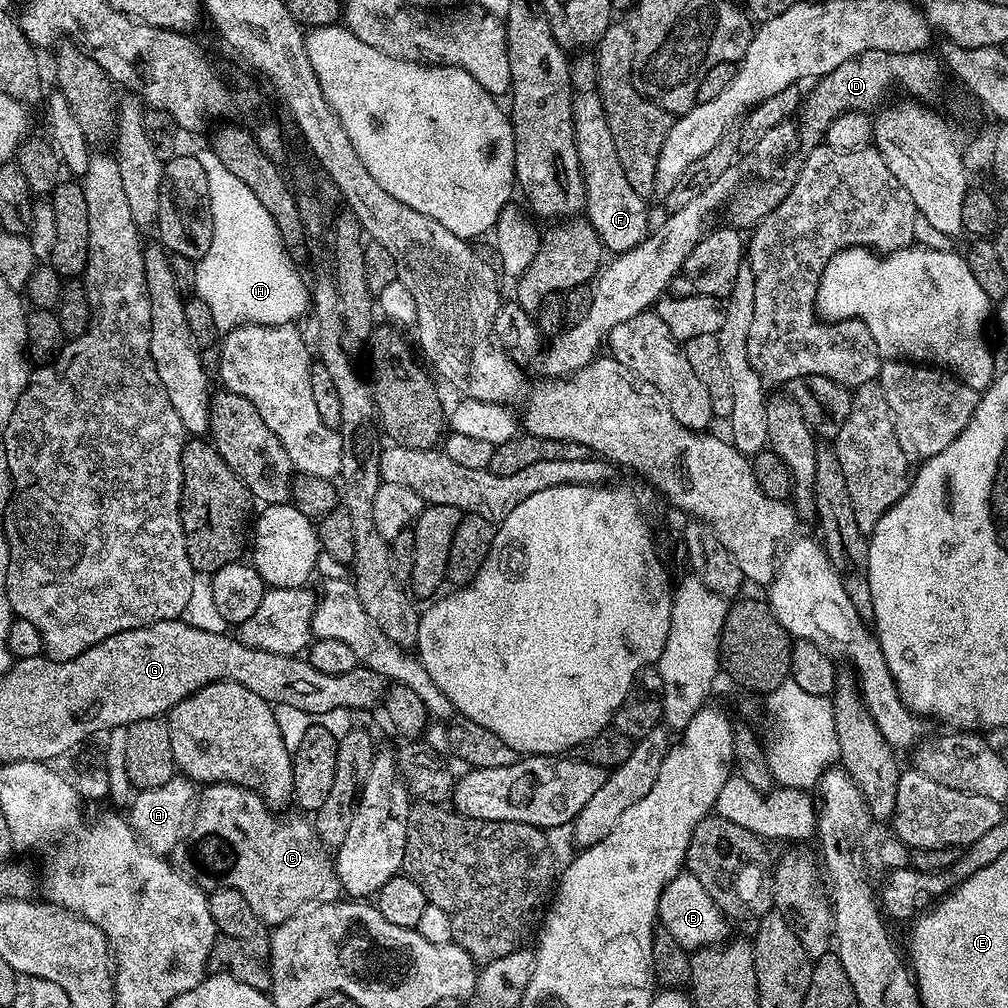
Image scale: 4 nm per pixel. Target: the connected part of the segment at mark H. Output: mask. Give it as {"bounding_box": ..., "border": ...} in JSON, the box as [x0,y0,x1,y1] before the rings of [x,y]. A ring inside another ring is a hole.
{"bounding_box":[195,171,310,333],"border":[[[221,171],[220,181],[210,183],[210,202],[212,203],[212,241],[210,250],[196,264],[197,282],[195,295],[210,306],[214,313],[214,322],[221,333],[237,328],[240,324],[290,324],[299,321],[303,312],[310,308],[310,292],[306,280],[292,269],[294,263],[289,249],[285,248],[278,234],[278,226],[258,202],[258,194],[246,186],[246,182],[238,182],[234,174]]]}

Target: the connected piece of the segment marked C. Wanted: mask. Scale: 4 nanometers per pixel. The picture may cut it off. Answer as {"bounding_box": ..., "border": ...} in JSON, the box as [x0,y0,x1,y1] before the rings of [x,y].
{"bounding_box":[194,784,342,926],"border":[[[237,784],[207,785],[207,788],[199,793],[194,815],[200,822],[200,828],[204,830],[224,832],[228,838],[234,838],[242,844],[258,844],[256,854],[254,850],[242,854],[242,874],[236,876],[234,882],[238,886],[234,886],[234,890],[238,890],[238,894],[242,894],[242,898],[250,902],[250,910],[258,914],[263,924],[275,926],[313,904],[333,904],[335,900],[341,899],[342,889],[333,857],[329,849],[320,843],[313,821],[307,815],[280,816],[284,814],[273,810],[257,792],[251,792],[249,788]]]}

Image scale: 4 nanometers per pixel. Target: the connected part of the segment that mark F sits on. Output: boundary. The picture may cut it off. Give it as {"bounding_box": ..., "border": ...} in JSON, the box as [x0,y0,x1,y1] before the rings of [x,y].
{"bounding_box":[571,54,648,254],"border":[[[580,54],[571,61],[572,70],[572,121],[574,122],[574,142],[578,150],[578,162],[584,175],[584,212],[588,223],[594,226],[598,238],[609,253],[619,254],[638,246],[648,236],[648,208],[644,205],[645,197],[634,192],[634,186],[626,179],[626,170],[622,170],[622,162],[618,162],[618,150],[614,150],[614,134],[610,134],[606,122],[606,110],[602,106],[602,98],[596,91],[596,62],[591,55]]]}

